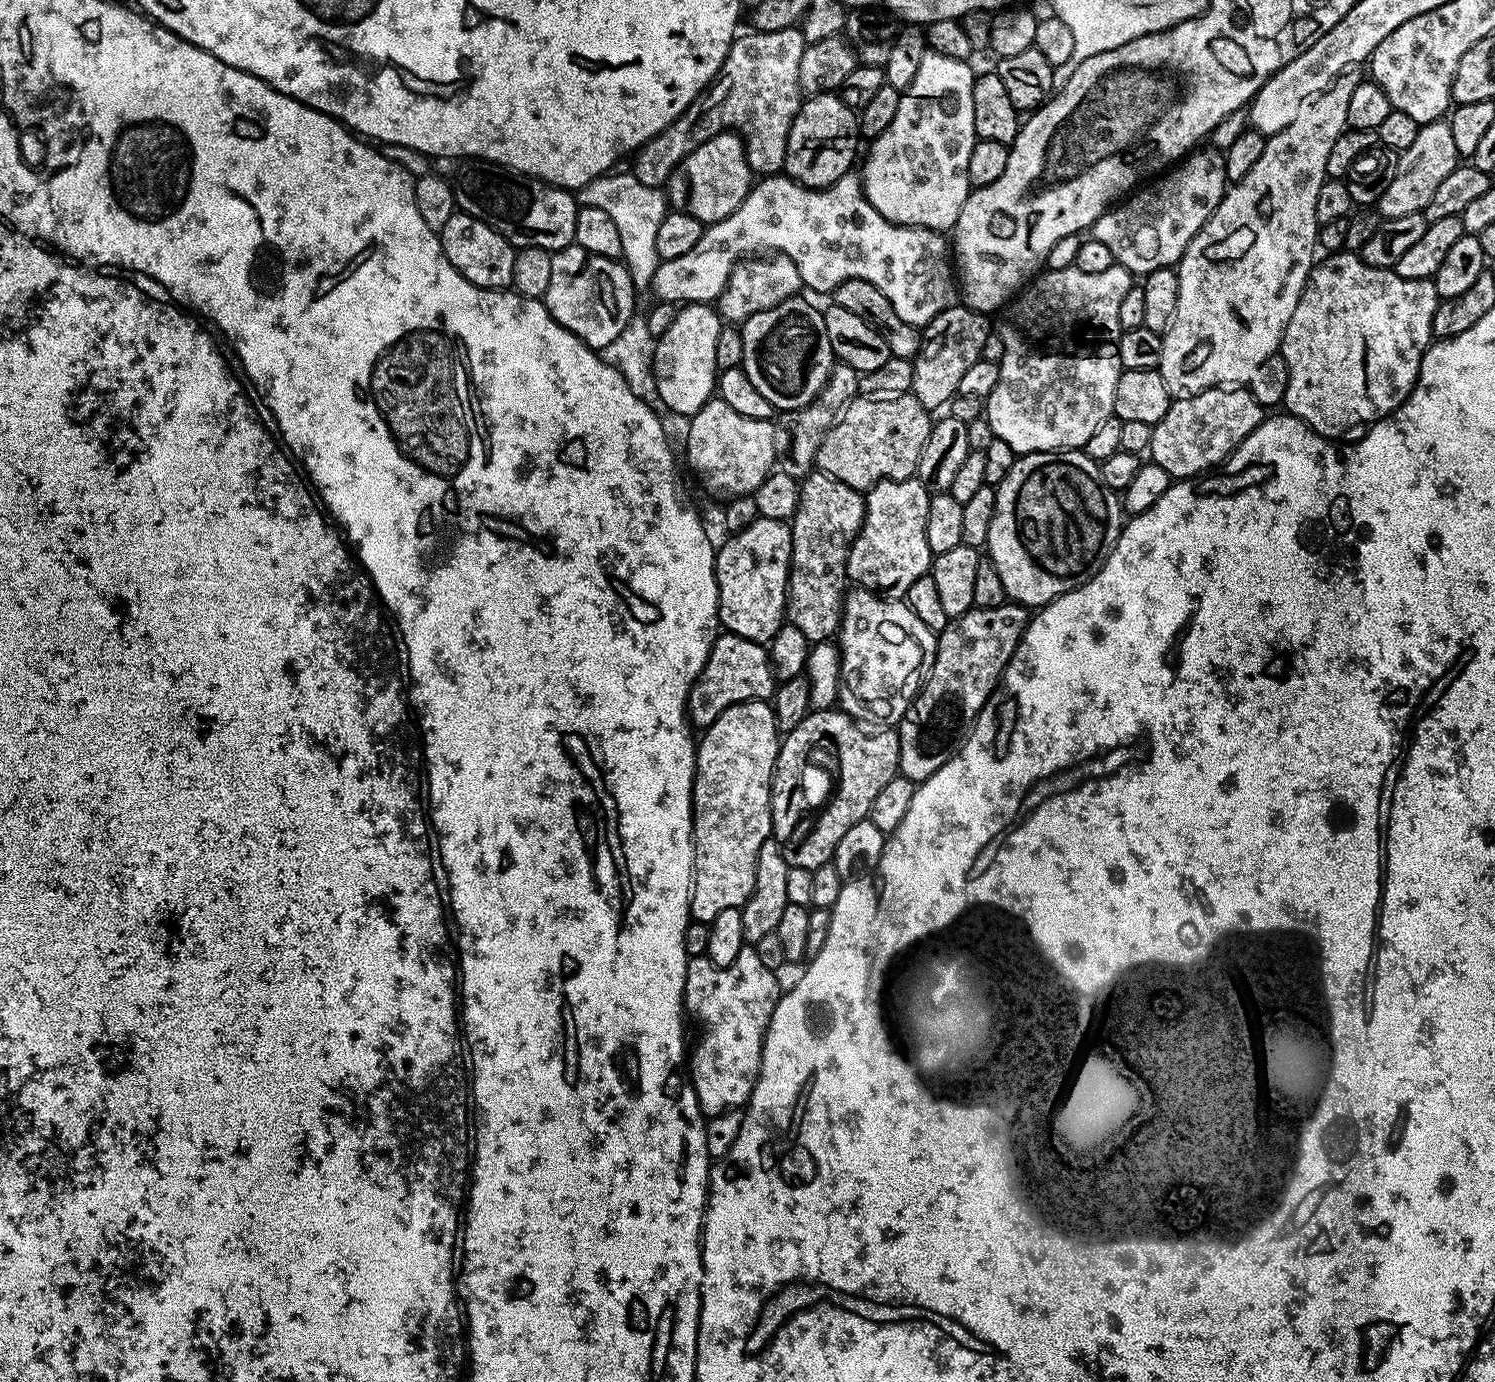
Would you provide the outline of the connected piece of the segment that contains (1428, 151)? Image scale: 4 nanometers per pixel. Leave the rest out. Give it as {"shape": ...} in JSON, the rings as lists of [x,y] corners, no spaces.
{"shape":[[[1443,119],[1435,120],[1433,124],[1422,124],[1418,135],[1414,137],[1411,146],[1406,146],[1404,152],[1398,155],[1398,170],[1394,170],[1394,179],[1380,199],[1378,211],[1385,220],[1402,218],[1405,214],[1423,212],[1424,208],[1434,198],[1438,185],[1442,183],[1461,163],[1461,156],[1454,146],[1454,134],[1450,134],[1450,126]]]}

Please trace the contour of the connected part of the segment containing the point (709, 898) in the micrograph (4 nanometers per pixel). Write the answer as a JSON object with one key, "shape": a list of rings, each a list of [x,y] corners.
{"shape":[[[747,700],[741,704],[730,706],[718,714],[718,718],[708,728],[703,729],[696,745],[696,773],[692,779],[692,843],[694,845],[694,859],[692,861],[692,906],[690,916],[692,920],[701,920],[704,924],[711,924],[722,910],[743,908],[754,890],[754,870],[758,862],[758,850],[762,850],[762,842],[772,836],[772,775],[776,769],[776,759],[780,753],[781,733],[776,731],[776,719],[771,703],[766,700]]]}

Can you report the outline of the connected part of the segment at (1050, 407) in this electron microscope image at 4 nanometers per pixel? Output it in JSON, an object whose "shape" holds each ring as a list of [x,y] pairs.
{"shape":[[[1075,266],[1062,270],[1044,270],[1003,309],[999,317],[1000,328],[998,324],[998,335],[1004,343],[1004,353],[999,363],[998,386],[994,386],[994,390],[986,398],[986,421],[988,420],[989,426],[992,427],[991,435],[995,439],[1006,442],[1006,446],[1010,446],[1010,450],[1014,450],[1017,454],[1083,449],[1086,438],[1090,438],[1090,434],[1094,434],[1094,430],[1098,430],[1098,426],[1102,426],[1102,422],[1106,422],[1106,418],[1114,413],[1114,389],[1118,387],[1118,378],[1122,371],[1116,345],[1122,331],[1118,322],[1118,310],[1122,306],[1122,298],[1126,298],[1132,287],[1134,287],[1133,273],[1119,266],[1102,270],[1102,274],[1086,274]]]}

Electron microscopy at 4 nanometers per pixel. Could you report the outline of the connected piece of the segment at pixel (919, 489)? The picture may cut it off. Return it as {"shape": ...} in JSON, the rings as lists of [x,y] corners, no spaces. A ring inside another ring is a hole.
{"shape":[[[915,478],[883,480],[868,489],[864,496],[864,514],[870,514],[870,520],[874,522],[874,526],[878,526],[878,538],[872,538],[870,542],[874,548],[874,554],[866,562],[864,562],[864,538],[856,540],[858,546],[852,546],[848,551],[848,574],[854,574],[854,579],[851,580],[853,585],[861,585],[863,591],[868,594],[874,594],[874,586],[878,586],[875,595],[883,598],[882,588],[892,586],[900,580],[902,590],[907,593],[908,578],[918,582],[918,578],[929,575],[934,559],[930,546],[926,542],[926,510],[929,495],[926,486],[922,486],[922,482]],[[890,542],[896,542],[894,544],[896,550],[904,546],[904,566],[900,564],[900,568],[898,568],[898,552],[890,552],[892,548]],[[868,564],[872,564],[872,572],[868,572]]]}

